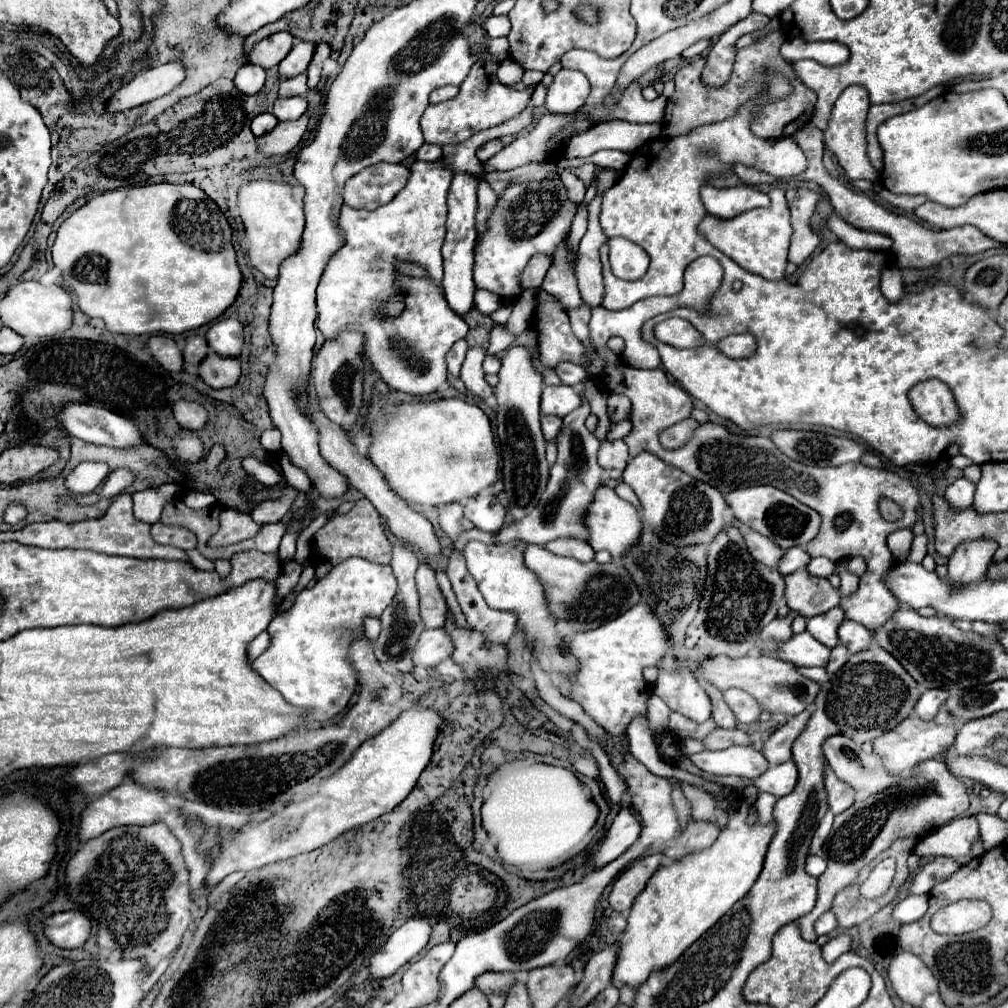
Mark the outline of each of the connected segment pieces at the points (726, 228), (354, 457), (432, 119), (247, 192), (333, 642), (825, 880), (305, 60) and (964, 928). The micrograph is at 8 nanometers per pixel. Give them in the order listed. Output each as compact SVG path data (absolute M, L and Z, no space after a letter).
M773 187L769 191L769 197L771 207L745 211L741 217L735 217L733 221L717 221L715 217L707 215L701 221L699 231L707 237L707 241L711 241L711 245L715 245L719 251L723 251L727 257L731 257L737 265L741 265L749 273L761 275L769 281L783 281L787 267L787 247L793 227L789 207L785 201L785 191Z
M301 393L301 397L297 397L297 403L301 405L301 411L313 421L313 425L315 425L317 431L319 431L319 451L321 451L323 459L325 459L331 467L335 467L339 473L343 473L343 475L347 477L347 481L349 481L357 491L361 491L361 493L375 505L375 509L381 513L381 517L383 517L385 523L389 525L389 531L391 531L395 537L399 537L401 541L407 541L407 543L415 545L425 557L439 555L439 553L441 553L441 545L439 545L439 539L437 539L435 533L433 533L431 523L429 523L423 515L419 515L417 511L413 511L413 509L389 487L389 483L385 481L383 473L381 473L369 459L365 459L365 457L361 457L361 455L357 453L357 447L349 441L347 433L345 433L339 425L333 425L333 421L329 421L329 419L321 413L321 407L317 405L317 401L315 401L313 397L307 397L305 393Z
M487 37L487 45L479 53L481 61L477 61L477 65L473 65L471 73L467 75L467 79L461 85L459 95L425 109L425 113L421 117L421 129L425 135L425 143L435 143L439 147L457 145L457 143L469 139L471 135L475 135L477 131L497 127L497 125L517 117L529 105L536 85L527 86L523 91L515 91L511 87L501 85L495 75L499 65L491 61L487 47L489 47L489 37Z
M249 181L237 191L239 215L245 227L245 237L249 241L249 261L267 279L277 279L279 263L297 249L303 233L303 197L305 189L301 185L273 183L273 181Z
M347 559L339 563L327 573L327 577L317 581L315 587L297 593L287 613L273 617L267 629L271 635L271 645L263 655L253 661L253 669L261 673L261 677L269 681L269 685L273 685L285 697L285 701L289 701L291 705L309 707L309 721L333 719L347 707L357 687L357 673L347 659L349 647L363 633L363 621L367 617L381 617L383 609L393 601L395 595L397 579L389 565L379 565L367 559Z
M929 759L921 765L921 771L911 775L909 779L901 781L901 785L887 789L885 793L855 801L845 813L835 817L833 829L829 833L831 839L825 841L825 855L827 855L827 871L819 877L819 897L817 905L811 913L805 917L797 919L797 925L801 929L801 935L805 941L817 941L815 935L815 921L831 909L833 897L853 885L857 881L859 871L875 861L891 843L893 839L905 835L905 833L915 833L919 835L923 829L929 825L943 825L959 815L963 815L969 807L969 795L959 777L953 777L943 761Z
M297 41L293 45L293 49L289 51L289 55L279 63L279 75L281 79L287 77L295 77L299 73L303 73L311 61L313 55L313 43L309 41Z
M957 901L937 911L931 925L937 933L961 935L985 925L985 915L991 915L991 909L983 901Z

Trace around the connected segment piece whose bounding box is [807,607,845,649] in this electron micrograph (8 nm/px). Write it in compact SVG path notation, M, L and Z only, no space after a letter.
M835 607L823 615L815 615L807 621L807 631L817 639L821 641L823 645L829 645L831 649L839 643L839 637L837 637L837 629L841 625L841 621L845 619L841 607Z

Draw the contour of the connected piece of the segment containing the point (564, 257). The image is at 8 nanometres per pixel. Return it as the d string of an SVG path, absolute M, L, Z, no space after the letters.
M563 243L561 249L557 251L557 257L553 261L553 265L549 267L542 288L551 293L565 311L571 309L579 309L583 305L583 299L579 295L577 289L577 279L575 279L575 265L569 261L569 251L567 245Z

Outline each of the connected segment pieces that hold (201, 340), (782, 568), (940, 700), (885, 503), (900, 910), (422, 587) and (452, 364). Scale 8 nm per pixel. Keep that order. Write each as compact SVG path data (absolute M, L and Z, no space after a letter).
M199 335L187 337L185 347L183 347L183 369L189 373L195 373L197 365L203 361L207 353L209 353L209 345L205 337L199 337Z
M803 547L787 549L785 557L781 559L781 563L779 563L777 569L779 569L781 575L789 575L789 573L793 573L797 569L805 569L809 565L809 561L811 561L811 557L809 557L809 553L805 553Z
M925 689L919 697L919 701L915 703L913 713L921 719L935 717L937 711L941 709L941 705L945 703L945 697L949 697L949 693L943 691L943 689Z
M883 497L883 499L879 501L879 511L881 511L881 515L883 515L887 521L899 521L899 519L903 517L903 509L901 509L897 503L893 503L891 499L887 499L887 497Z
M909 895L907 899L903 899L901 903L895 905L893 909L893 917L899 923L909 923L909 921L917 921L925 915L927 911L927 901L929 895Z
M421 562L415 580L417 591L419 591L419 615L425 629L443 627L447 603L435 581L435 571L427 563Z
M465 339L457 341L457 343L449 349L449 353L447 353L447 367L449 367L449 373L451 373L453 377L459 377L459 369L461 369L461 365L463 365L465 353L467 353L467 341L465 341Z

